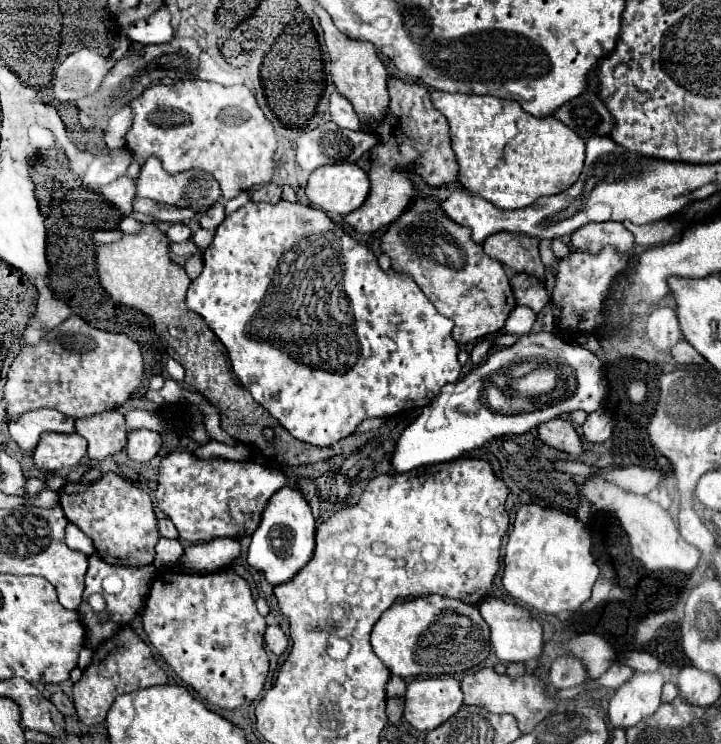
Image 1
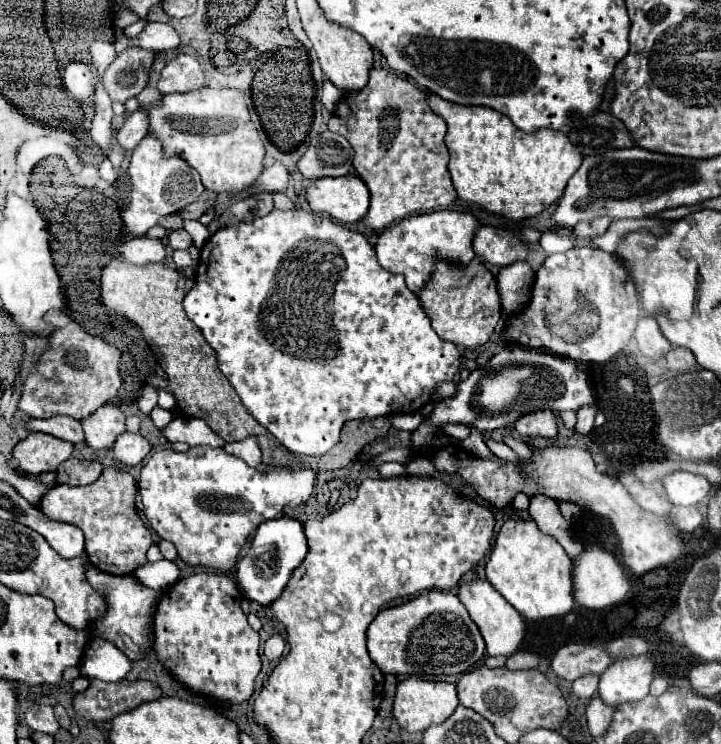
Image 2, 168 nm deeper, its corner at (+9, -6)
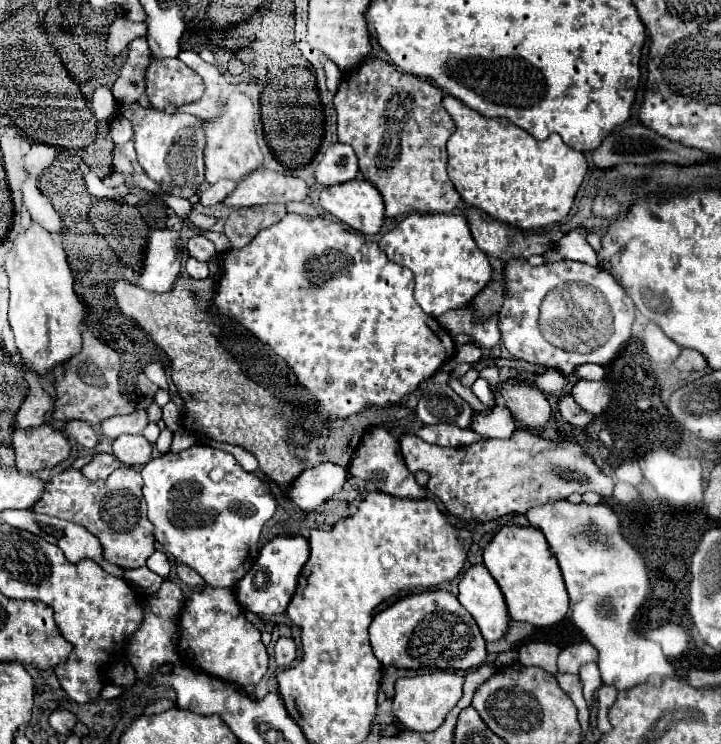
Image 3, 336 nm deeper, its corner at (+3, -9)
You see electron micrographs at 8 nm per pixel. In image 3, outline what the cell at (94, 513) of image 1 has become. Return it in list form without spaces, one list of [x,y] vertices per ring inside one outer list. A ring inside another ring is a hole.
[[[119,466],[105,482],[91,482],[81,474],[81,470],[67,470],[51,478],[33,510],[85,526],[91,534],[99,538],[103,558],[107,562],[117,564],[119,568],[141,568],[145,566],[147,558],[155,552],[153,526],[147,520],[147,504],[143,500],[141,486],[143,480],[139,470],[129,466]],[[115,494],[121,494],[121,502],[119,506],[115,504],[107,510],[107,504],[103,502],[105,498]]]

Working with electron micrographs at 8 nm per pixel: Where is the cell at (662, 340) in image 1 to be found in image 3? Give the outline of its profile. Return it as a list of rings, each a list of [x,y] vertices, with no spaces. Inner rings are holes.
[[[649,322],[645,326],[643,344],[645,344],[647,356],[653,362],[667,362],[667,364],[671,364],[679,356],[679,352],[681,352],[681,346],[675,344],[671,338],[667,338],[663,334],[663,330],[655,322]]]

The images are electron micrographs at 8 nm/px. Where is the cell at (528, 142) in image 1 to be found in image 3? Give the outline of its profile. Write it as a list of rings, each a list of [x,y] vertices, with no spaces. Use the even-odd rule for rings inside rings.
[[[451,96],[443,98],[443,108],[449,112],[457,126],[455,134],[447,142],[449,178],[469,206],[475,206],[495,220],[507,222],[521,230],[537,230],[545,224],[555,224],[569,214],[575,192],[581,186],[589,168],[583,152],[563,144],[559,134],[551,134],[547,140],[537,142],[523,128],[511,124],[507,118],[487,118]]]

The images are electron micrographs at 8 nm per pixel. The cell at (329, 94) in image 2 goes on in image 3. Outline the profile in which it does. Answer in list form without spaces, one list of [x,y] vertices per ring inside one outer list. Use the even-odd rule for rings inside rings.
[[[321,56],[321,60],[323,60],[323,66],[325,66],[325,74],[327,74],[327,90],[329,92],[337,92],[337,88],[339,88],[339,82],[341,82],[341,72],[339,72],[339,68],[331,62],[331,60],[327,60],[325,56]]]

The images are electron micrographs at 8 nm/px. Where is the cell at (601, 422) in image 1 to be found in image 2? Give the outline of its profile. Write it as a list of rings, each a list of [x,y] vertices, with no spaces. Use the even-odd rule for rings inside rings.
[[[583,405],[583,407],[577,411],[577,425],[575,425],[575,431],[587,435],[587,433],[593,429],[593,419],[595,419],[595,415],[597,415],[595,405]]]

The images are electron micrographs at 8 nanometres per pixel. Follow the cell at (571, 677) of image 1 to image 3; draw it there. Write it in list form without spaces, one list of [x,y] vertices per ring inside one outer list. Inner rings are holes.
[[[577,642],[573,646],[567,646],[561,654],[559,654],[559,672],[567,672],[567,674],[579,674],[579,668],[583,664],[589,662],[597,662],[599,652],[595,650],[593,644],[589,642]]]

